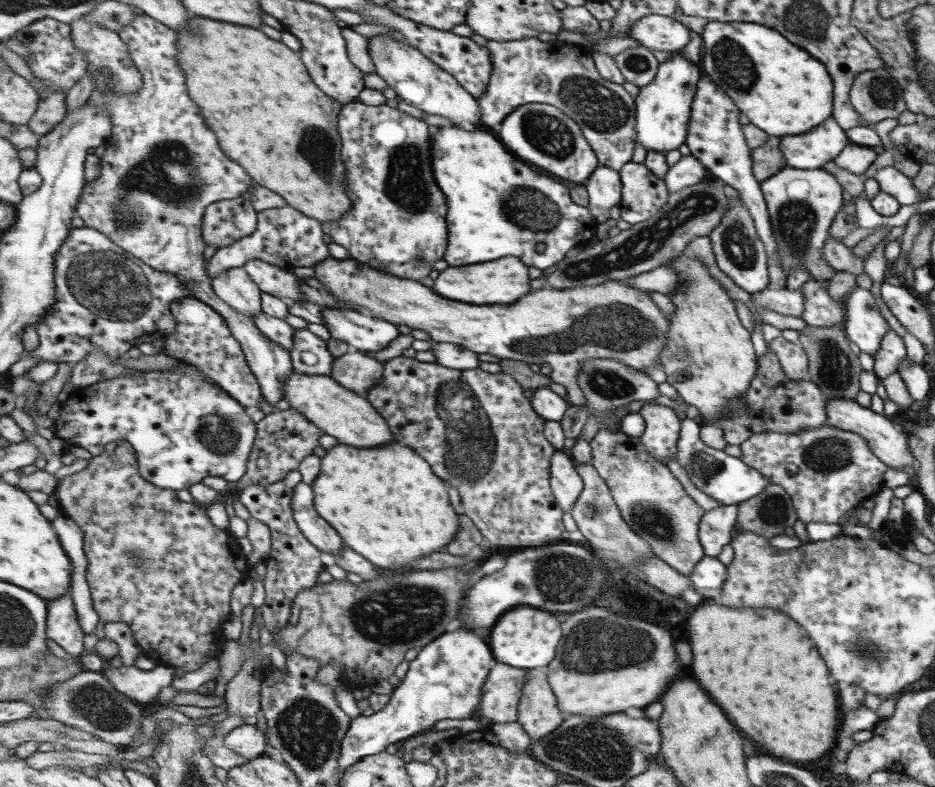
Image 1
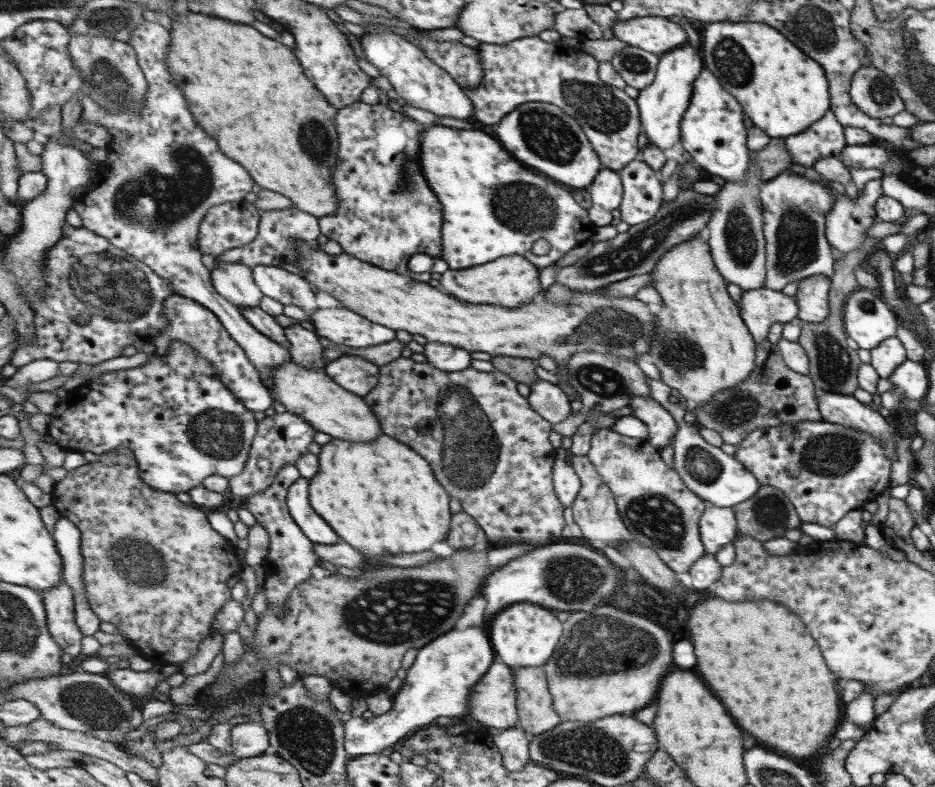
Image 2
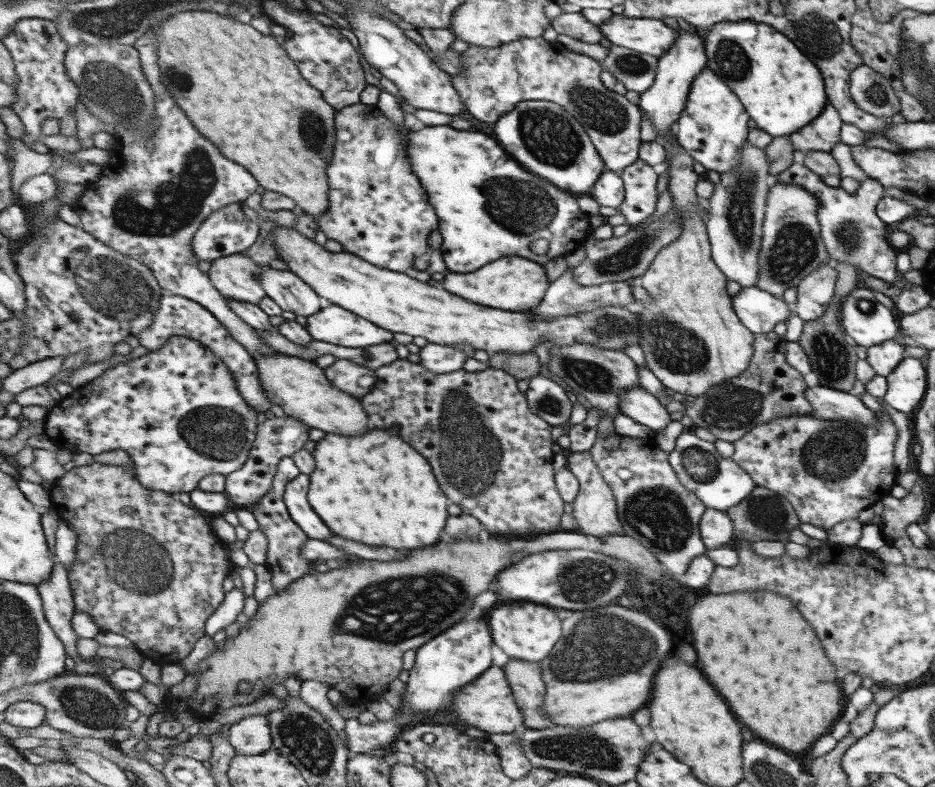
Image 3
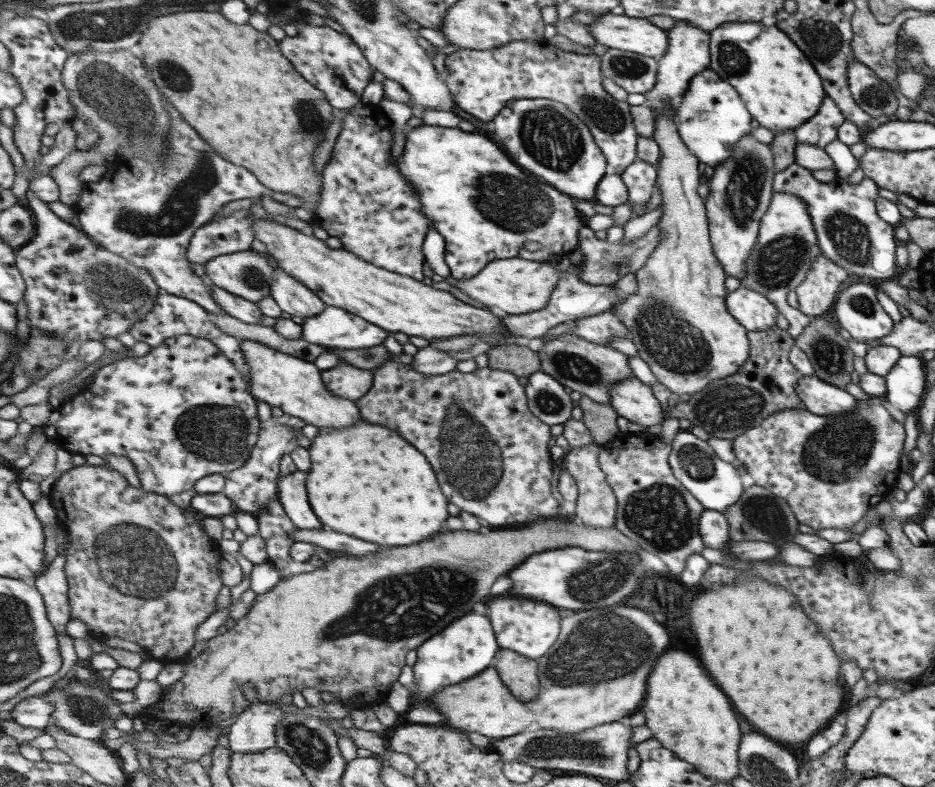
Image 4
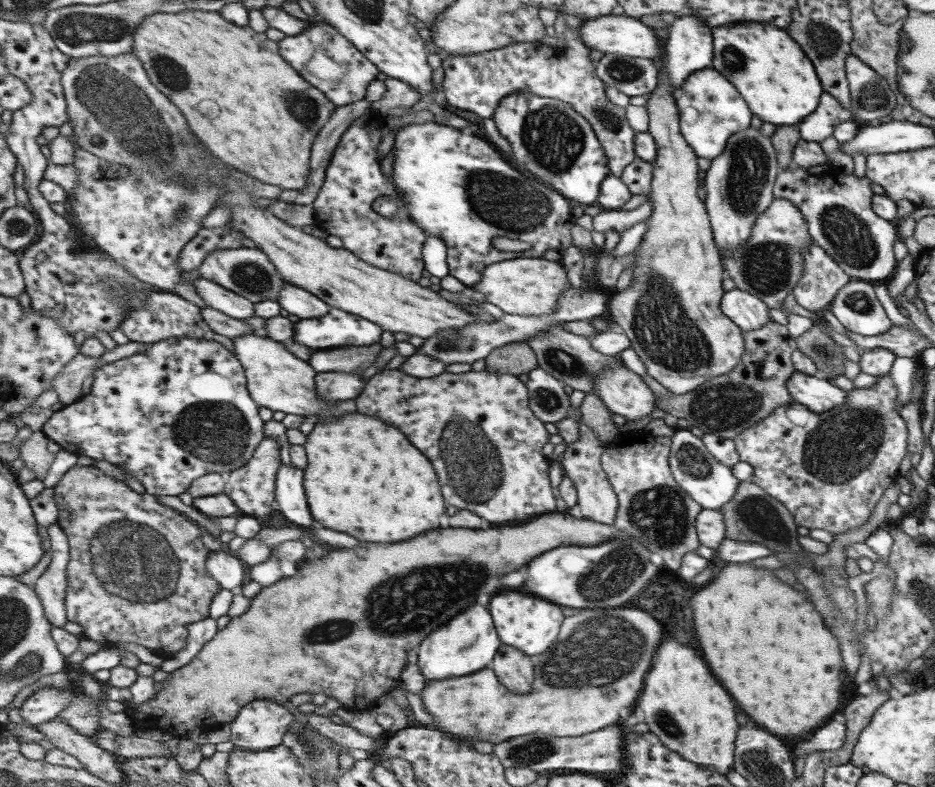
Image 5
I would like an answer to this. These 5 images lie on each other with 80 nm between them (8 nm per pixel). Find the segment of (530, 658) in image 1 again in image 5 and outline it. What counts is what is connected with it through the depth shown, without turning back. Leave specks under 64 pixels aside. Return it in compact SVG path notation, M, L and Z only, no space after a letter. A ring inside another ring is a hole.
M503 592L493 598L489 604L489 610L493 610L493 618L497 622L497 630L501 630L501 640L509 646L517 646L529 656L543 654L559 636L561 624L565 620L563 608L557 604L551 604L543 598L535 598L525 592Z

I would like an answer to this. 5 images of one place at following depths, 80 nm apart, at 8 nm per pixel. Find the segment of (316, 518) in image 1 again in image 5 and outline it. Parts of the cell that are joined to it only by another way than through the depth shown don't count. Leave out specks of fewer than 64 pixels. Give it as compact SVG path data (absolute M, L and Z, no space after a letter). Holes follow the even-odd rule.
M281 463L276 480L276 504L291 523L303 528L317 526L311 512L306 488L304 470L294 465Z

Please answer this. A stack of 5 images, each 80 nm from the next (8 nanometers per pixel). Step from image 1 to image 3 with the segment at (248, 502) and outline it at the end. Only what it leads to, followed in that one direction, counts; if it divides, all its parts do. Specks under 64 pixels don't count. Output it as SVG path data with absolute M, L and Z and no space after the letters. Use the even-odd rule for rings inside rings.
M293 457L282 458L274 480L274 487L251 508L264 535L268 538L268 559L265 565L273 573L273 586L277 594L290 587L293 582L297 582L297 579L305 577L316 565L302 555L303 545L310 539L310 536L292 519L284 501L287 483L297 478L300 473L300 468Z

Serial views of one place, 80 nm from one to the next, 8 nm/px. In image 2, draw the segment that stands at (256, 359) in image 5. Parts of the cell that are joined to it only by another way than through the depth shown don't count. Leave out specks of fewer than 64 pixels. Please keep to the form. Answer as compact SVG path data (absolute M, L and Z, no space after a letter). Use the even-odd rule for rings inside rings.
M291 360L277 366L272 378L275 379L272 390L275 400L283 404L287 411L302 416L318 431L353 442L369 442L383 434L380 419L365 397L345 390L323 367L304 367Z

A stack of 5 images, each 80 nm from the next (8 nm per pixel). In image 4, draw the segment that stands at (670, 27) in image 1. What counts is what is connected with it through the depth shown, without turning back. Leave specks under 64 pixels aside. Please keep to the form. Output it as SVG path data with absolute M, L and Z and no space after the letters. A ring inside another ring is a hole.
M607 13L599 16L589 28L596 42L609 49L658 58L668 46L667 31L646 18Z

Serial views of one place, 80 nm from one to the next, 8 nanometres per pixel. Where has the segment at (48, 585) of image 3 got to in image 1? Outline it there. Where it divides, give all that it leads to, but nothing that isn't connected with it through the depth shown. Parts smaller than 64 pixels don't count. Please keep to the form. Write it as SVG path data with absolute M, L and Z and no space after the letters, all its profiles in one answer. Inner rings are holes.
M70 594L48 602L48 635L67 654L74 657L86 655L83 627L79 626L75 604Z

